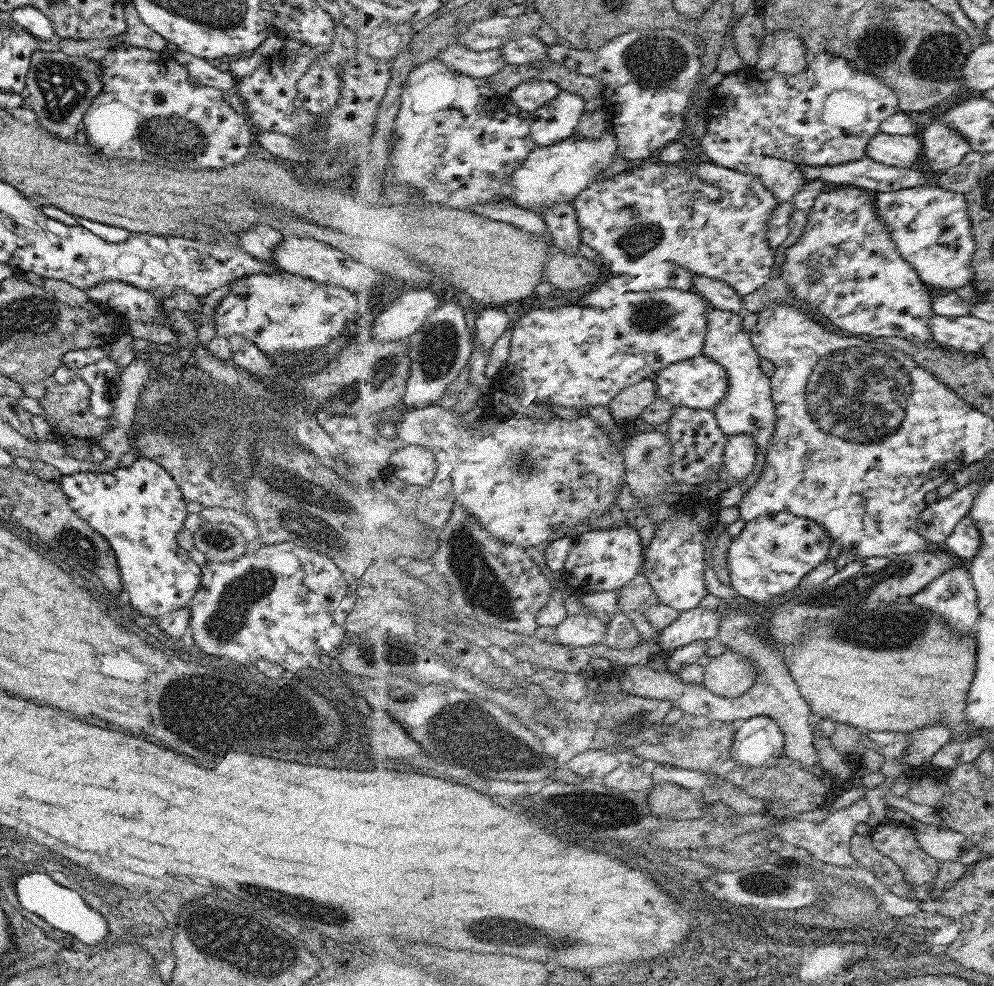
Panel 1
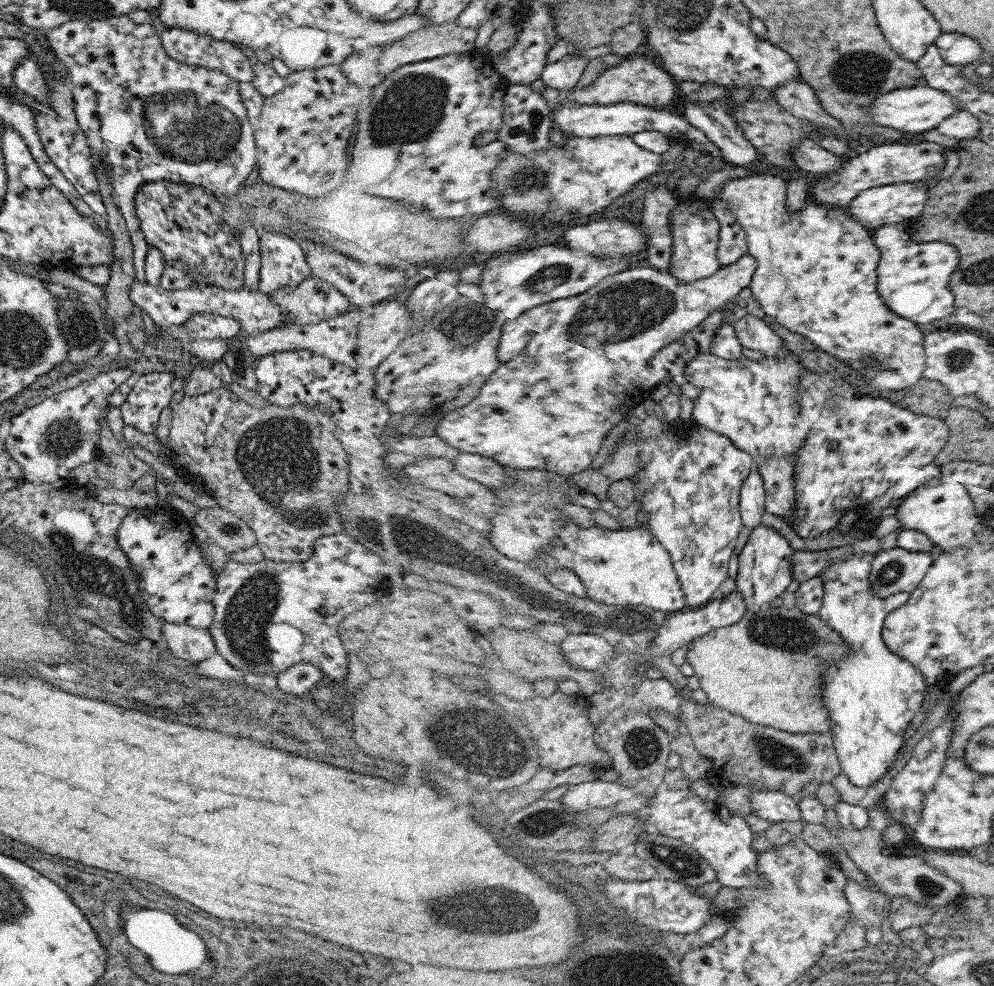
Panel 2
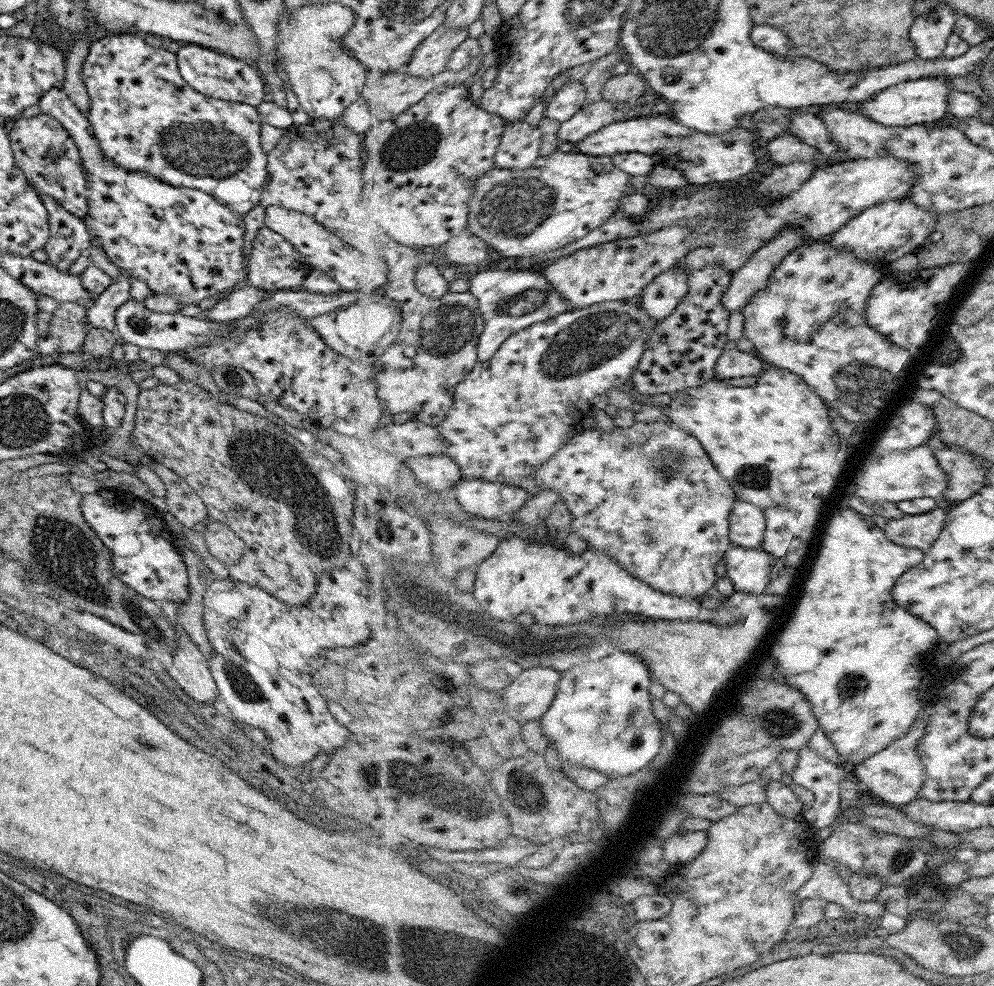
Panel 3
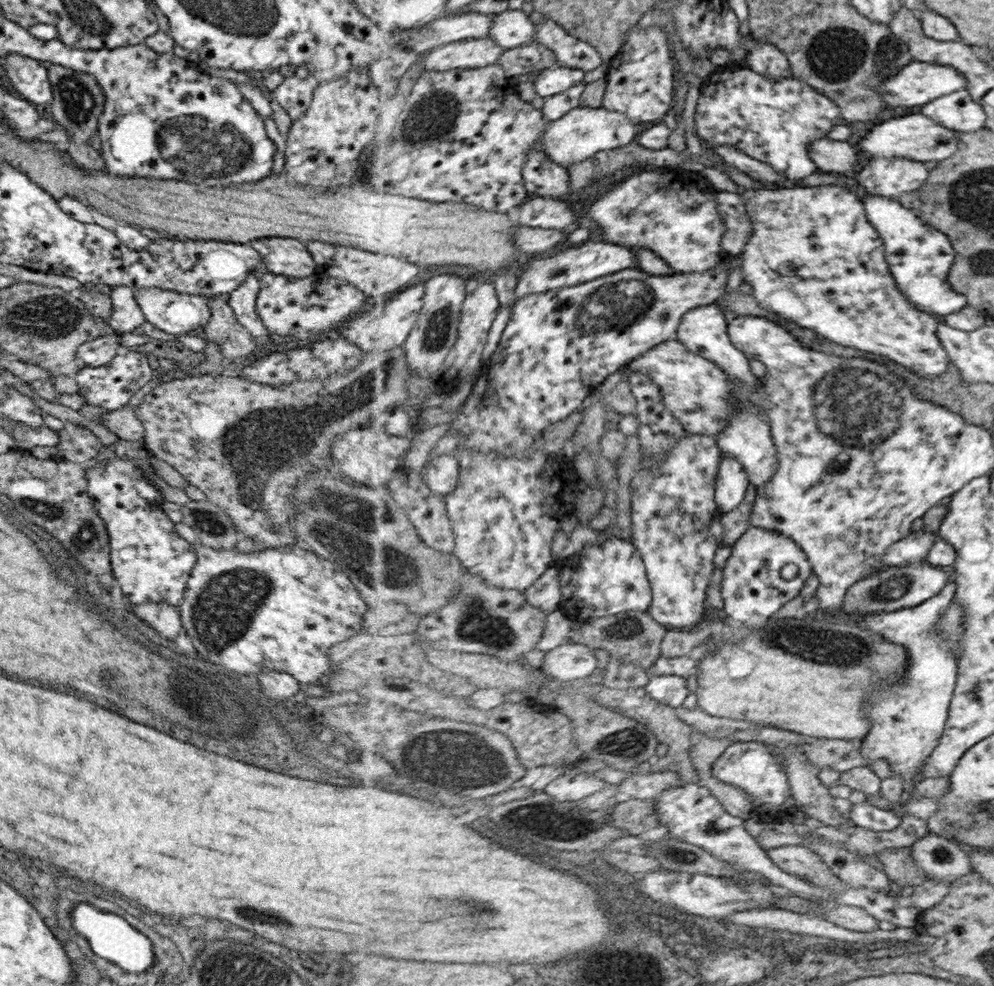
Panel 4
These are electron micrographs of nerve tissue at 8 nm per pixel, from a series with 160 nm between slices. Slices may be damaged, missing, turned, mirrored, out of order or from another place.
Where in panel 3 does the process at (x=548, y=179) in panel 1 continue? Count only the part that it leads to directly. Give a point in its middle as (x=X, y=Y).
(x=705, y=159)

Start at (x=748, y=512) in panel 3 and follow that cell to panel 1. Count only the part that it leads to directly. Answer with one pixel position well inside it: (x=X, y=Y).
(x=741, y=450)

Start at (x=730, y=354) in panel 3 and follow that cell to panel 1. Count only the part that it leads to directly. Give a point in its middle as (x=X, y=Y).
(x=863, y=434)

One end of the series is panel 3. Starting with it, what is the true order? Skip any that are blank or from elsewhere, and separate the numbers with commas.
3, 2, 4, 1

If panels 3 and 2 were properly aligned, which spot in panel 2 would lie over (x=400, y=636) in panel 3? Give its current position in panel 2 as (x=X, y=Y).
(x=422, y=582)

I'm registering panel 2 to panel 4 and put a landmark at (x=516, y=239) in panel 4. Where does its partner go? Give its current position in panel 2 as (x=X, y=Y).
(x=512, y=238)

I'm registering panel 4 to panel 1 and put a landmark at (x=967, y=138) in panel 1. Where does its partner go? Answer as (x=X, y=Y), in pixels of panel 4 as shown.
(x=929, y=149)

